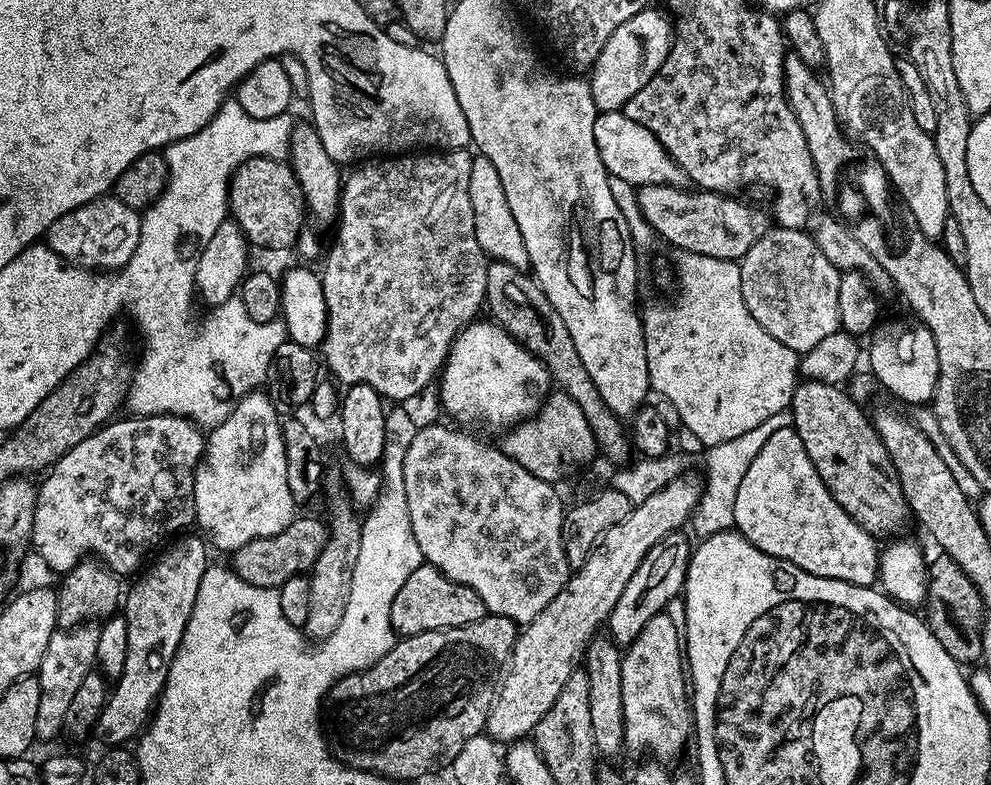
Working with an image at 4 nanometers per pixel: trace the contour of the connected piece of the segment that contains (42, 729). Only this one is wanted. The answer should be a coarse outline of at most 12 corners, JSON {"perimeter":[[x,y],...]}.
{"perimeter":[[99,627],[57,630],[38,669],[37,741],[64,732]]}

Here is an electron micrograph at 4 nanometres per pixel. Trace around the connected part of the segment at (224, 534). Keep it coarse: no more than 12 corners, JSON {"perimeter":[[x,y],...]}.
{"perimeter":[[250,392],[207,433],[194,524],[213,549],[298,515],[282,416]]}

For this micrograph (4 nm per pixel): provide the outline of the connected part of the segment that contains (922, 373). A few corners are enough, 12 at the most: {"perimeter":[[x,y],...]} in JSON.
{"perimeter":[[920,320],[870,333],[871,375],[909,406],[940,377],[934,334]]}

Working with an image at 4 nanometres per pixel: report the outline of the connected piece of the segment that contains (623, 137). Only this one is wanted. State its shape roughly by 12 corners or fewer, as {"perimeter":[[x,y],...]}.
{"perimeter":[[602,112],[594,142],[609,176],[634,185],[689,178],[646,126]]}

